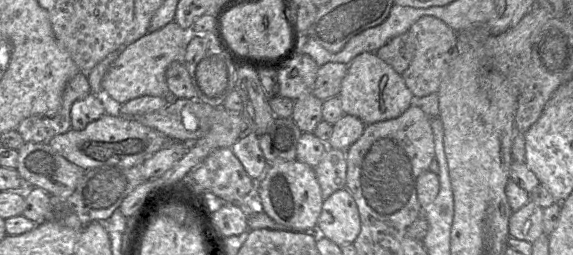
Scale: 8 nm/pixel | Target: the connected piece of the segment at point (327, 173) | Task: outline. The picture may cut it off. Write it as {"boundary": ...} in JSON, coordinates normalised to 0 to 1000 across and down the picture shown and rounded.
{"boundary":[[[572,580],[550,655],[550,678],[565,784],[585,749],[604,737],[604,592]]]}

